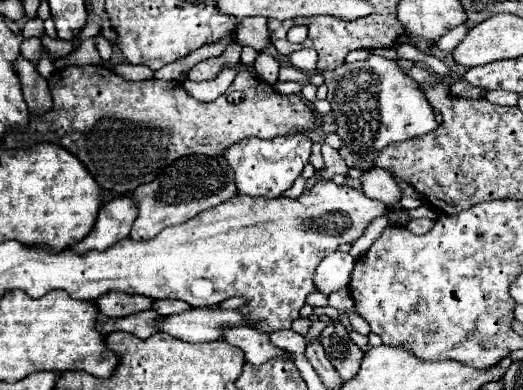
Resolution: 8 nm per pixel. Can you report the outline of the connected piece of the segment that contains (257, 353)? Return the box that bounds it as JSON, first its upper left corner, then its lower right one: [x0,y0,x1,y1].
[222,326,292,366]

